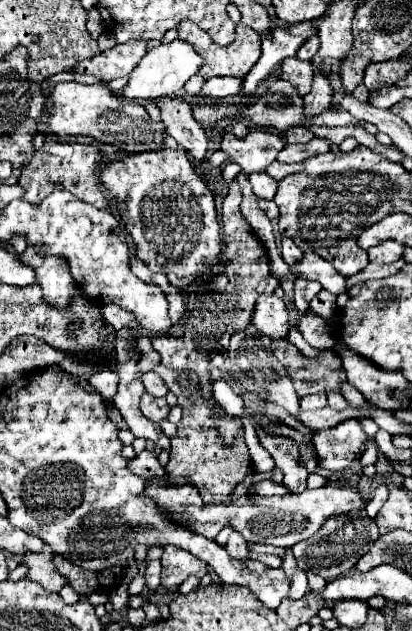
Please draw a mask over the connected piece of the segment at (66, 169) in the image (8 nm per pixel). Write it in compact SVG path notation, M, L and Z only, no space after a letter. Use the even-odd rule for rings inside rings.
M46 139L42 149L34 151L32 161L22 169L22 175L18 179L18 183L26 189L24 199L30 205L40 205L42 197L48 197L54 191L54 185L60 183L60 185L64 185L64 189L68 189L78 199L82 199L86 203L92 203L98 209L108 207L108 203L104 199L102 185L98 181L98 171L104 165L104 163L98 163L98 157L100 157L100 153L96 149L92 149L90 145Z

